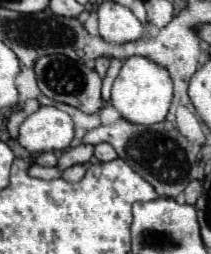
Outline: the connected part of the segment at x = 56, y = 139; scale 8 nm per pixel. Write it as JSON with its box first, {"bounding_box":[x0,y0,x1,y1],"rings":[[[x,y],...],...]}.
{"bounding_box":[18,106,74,154],"rings":[[[42,106],[38,112],[28,116],[20,126],[18,142],[32,154],[48,150],[64,150],[74,140],[72,118],[54,108]]]}

